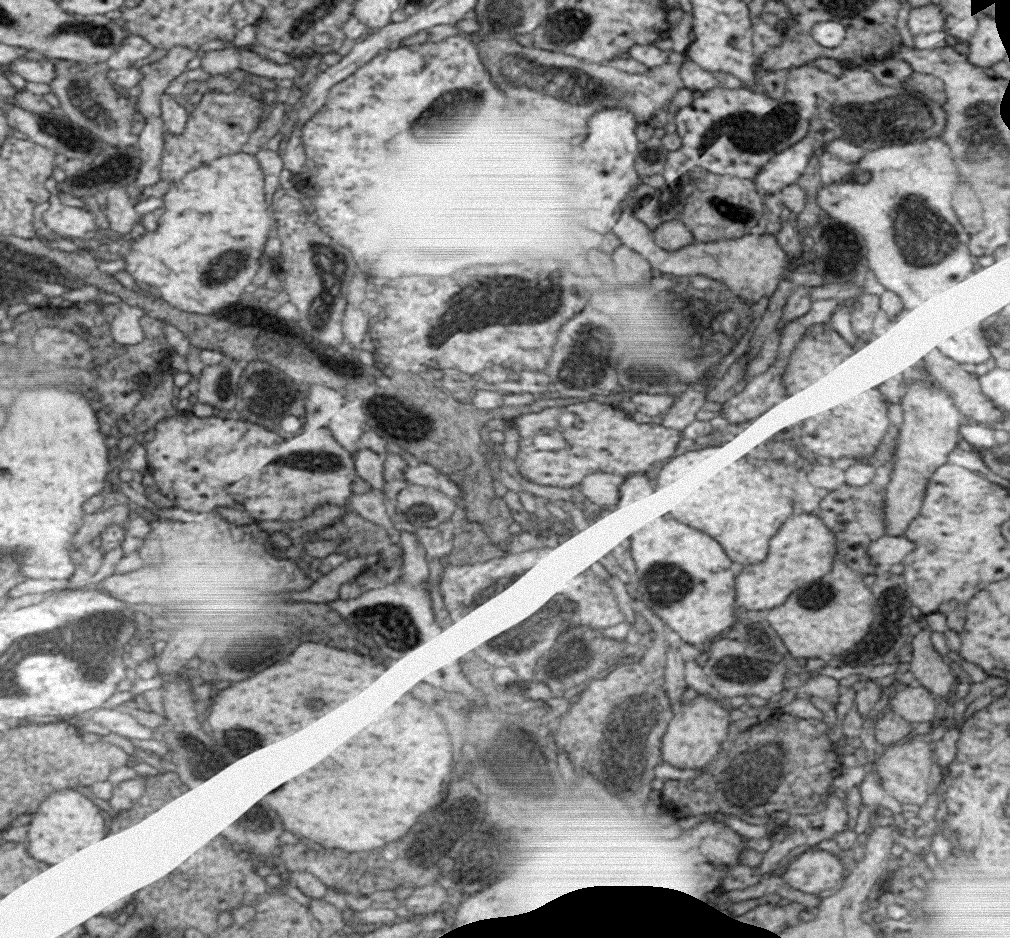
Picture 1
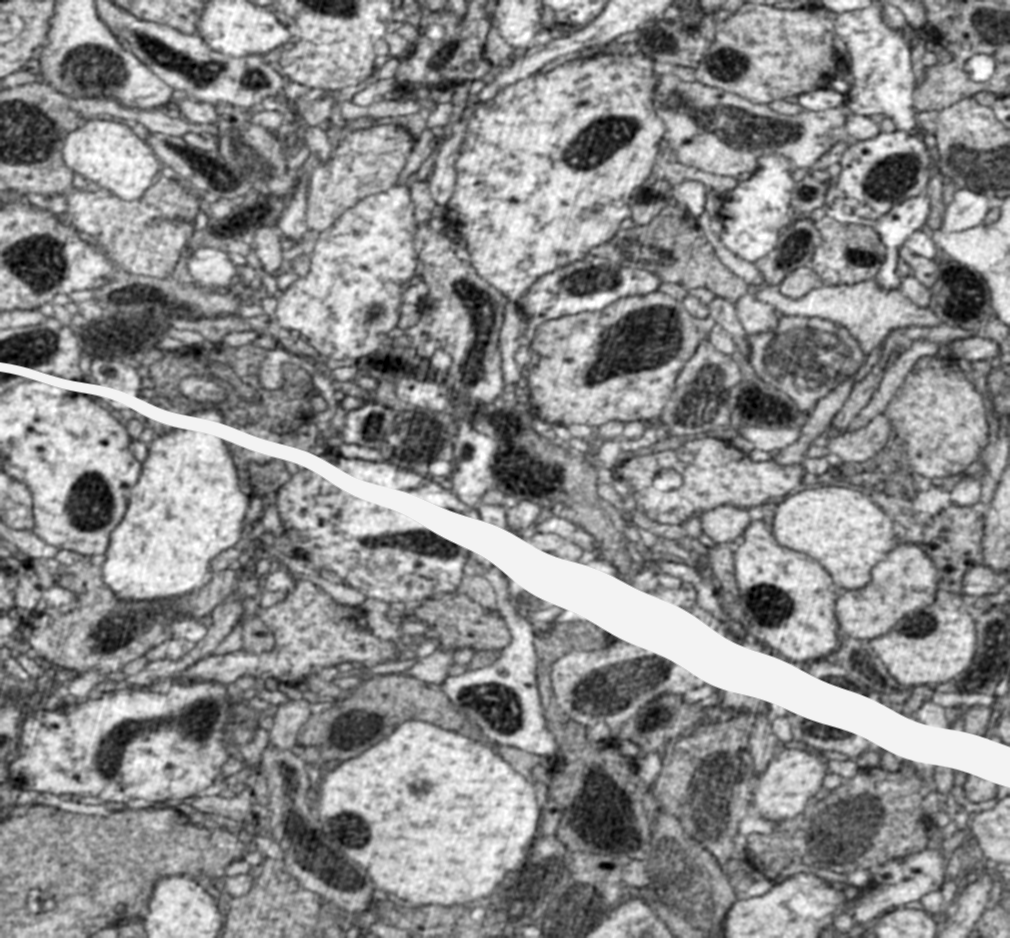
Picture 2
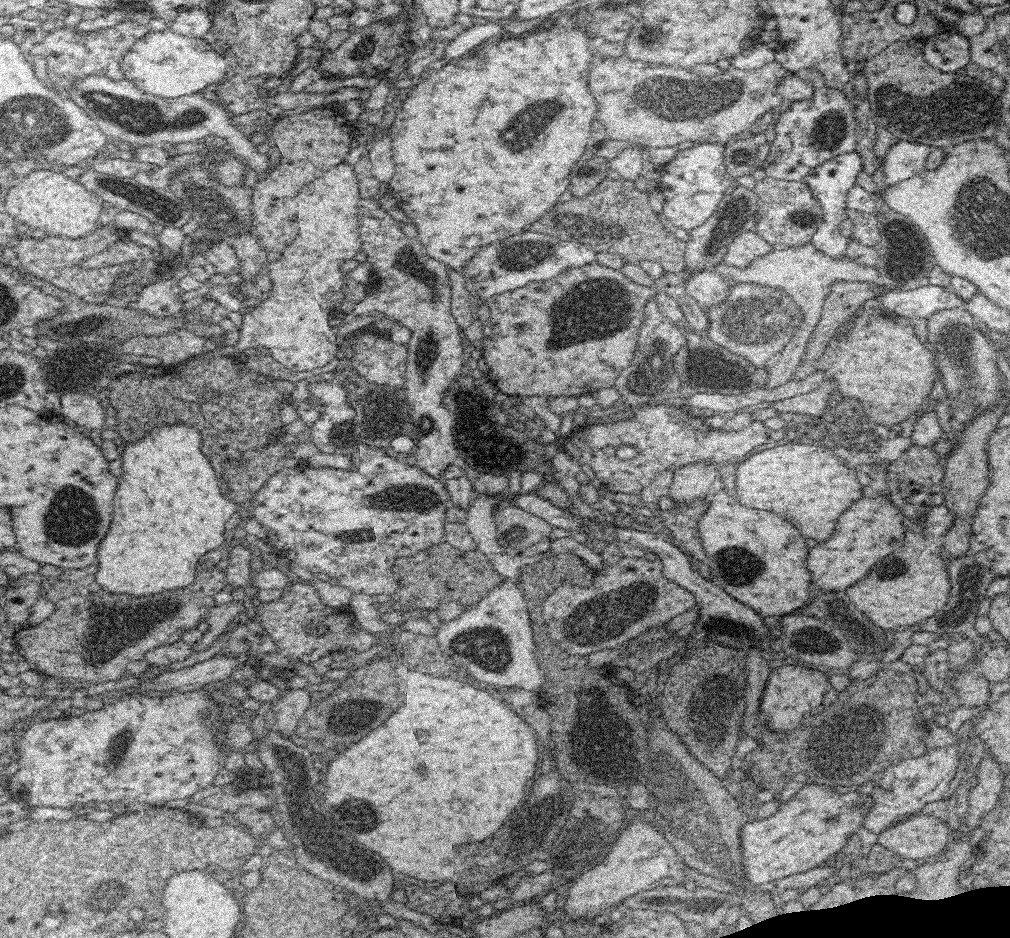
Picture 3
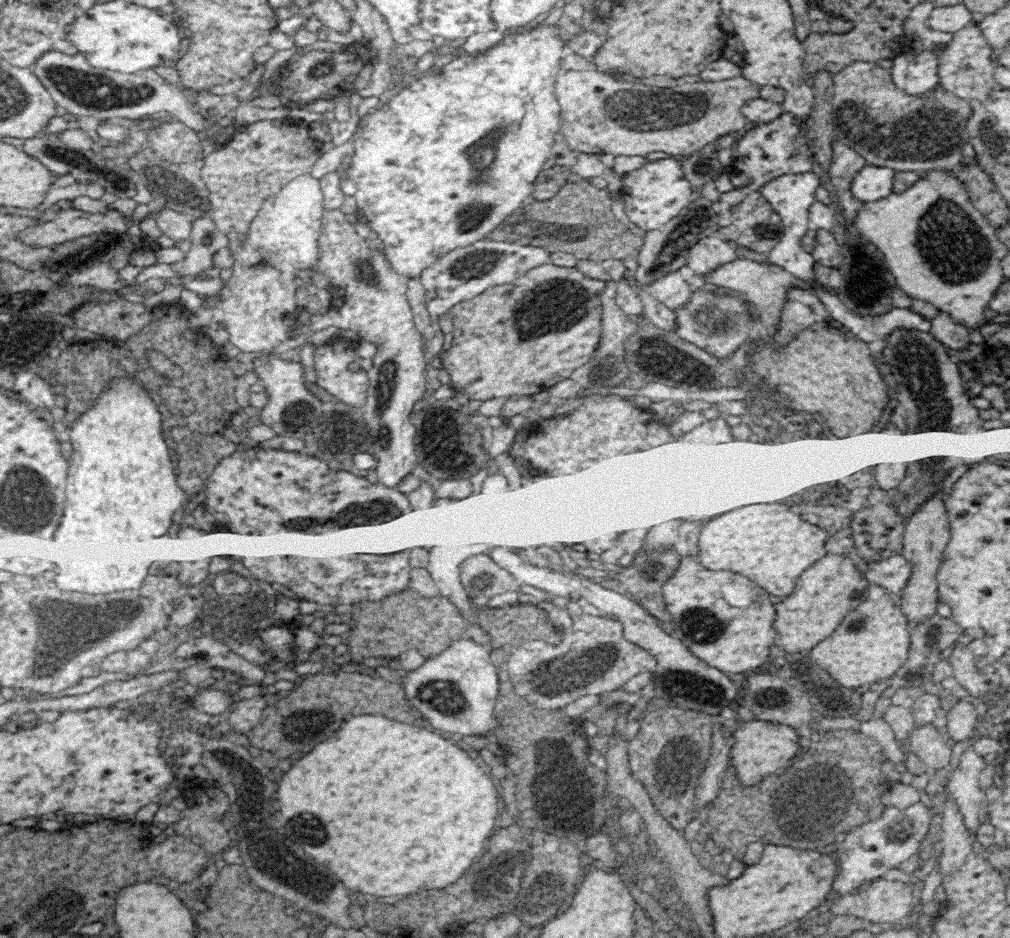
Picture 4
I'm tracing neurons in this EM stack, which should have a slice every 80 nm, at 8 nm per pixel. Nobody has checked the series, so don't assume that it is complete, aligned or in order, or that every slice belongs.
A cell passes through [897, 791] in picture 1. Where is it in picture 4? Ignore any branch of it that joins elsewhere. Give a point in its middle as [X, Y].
[963, 787]

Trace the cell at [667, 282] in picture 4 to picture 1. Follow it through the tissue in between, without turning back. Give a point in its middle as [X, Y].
[630, 268]

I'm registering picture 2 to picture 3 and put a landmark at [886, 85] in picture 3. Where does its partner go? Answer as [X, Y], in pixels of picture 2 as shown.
[956, 135]

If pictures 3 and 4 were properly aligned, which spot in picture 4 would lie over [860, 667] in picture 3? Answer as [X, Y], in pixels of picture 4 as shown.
[821, 730]

